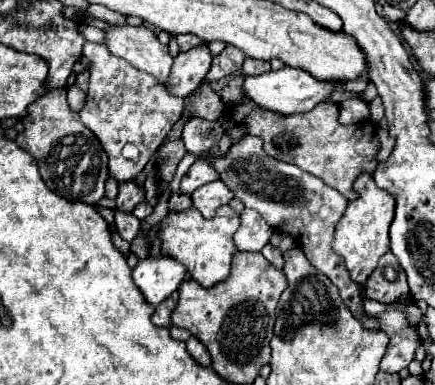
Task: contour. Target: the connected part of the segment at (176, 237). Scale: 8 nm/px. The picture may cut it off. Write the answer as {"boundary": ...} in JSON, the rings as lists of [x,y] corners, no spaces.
{"boundary":[[[193,206],[179,214],[167,214],[159,222],[159,240],[161,252],[169,254],[169,258],[181,262],[193,280],[201,286],[211,288],[213,284],[225,280],[231,270],[231,258],[237,252],[233,244],[233,234],[239,228],[239,216],[229,208],[221,206],[213,218],[203,218]]]}

